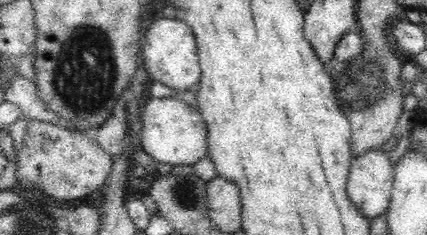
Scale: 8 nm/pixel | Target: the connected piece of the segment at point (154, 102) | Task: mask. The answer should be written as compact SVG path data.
M176 95L169 97L150 97L144 102L140 114L142 129L142 148L154 157L154 160L166 164L191 164L208 155L208 127L198 109L188 105Z

